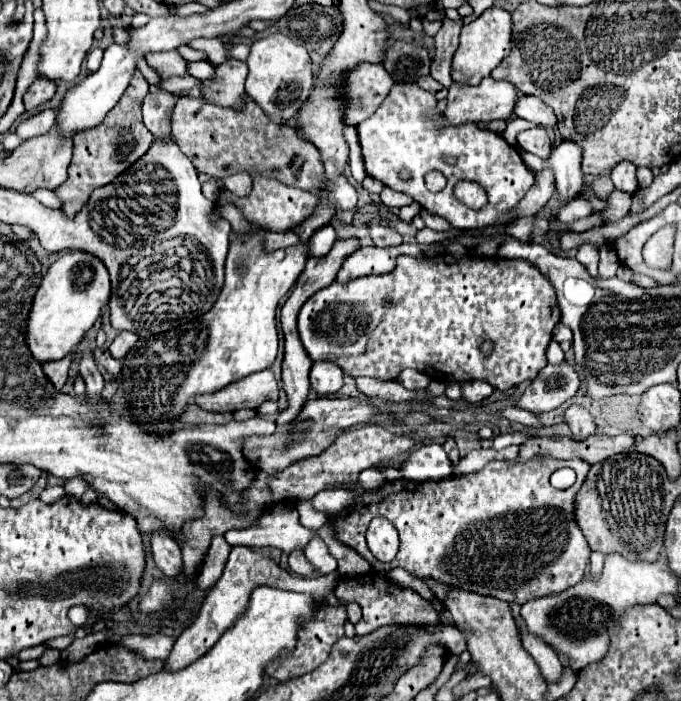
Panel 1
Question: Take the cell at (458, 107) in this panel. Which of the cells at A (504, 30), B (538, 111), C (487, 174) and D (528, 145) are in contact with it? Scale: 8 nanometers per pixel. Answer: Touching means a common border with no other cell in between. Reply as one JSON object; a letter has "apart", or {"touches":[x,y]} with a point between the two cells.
{"A":{"touches":[471,85]},"B":{"touches":[515,104]},"C":{"touches":[460,125]},"D":"apart"}

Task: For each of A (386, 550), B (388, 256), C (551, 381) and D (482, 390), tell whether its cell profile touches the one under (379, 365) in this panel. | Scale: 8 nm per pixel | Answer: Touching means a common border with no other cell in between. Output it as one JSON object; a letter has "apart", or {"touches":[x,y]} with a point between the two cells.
{"A":"apart","B":{"touches":[381,273]},"C":{"touches":[538,372]},"D":{"touches":[480,380]}}

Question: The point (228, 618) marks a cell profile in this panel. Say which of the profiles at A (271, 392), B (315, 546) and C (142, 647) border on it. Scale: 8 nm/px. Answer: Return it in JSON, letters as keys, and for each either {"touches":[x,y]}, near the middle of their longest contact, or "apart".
{"A":"apart","B":{"touches":[327,573]},"C":{"touches":[170,650]}}

